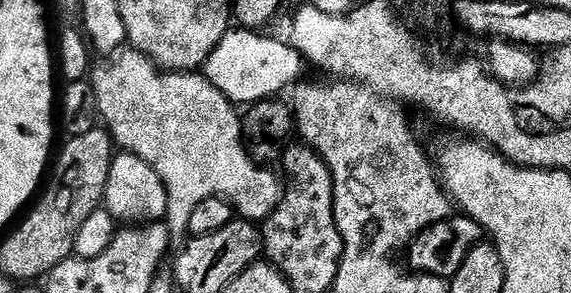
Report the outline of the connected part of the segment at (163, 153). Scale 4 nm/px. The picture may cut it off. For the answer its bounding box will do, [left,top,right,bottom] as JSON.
[89,48,284,235]

